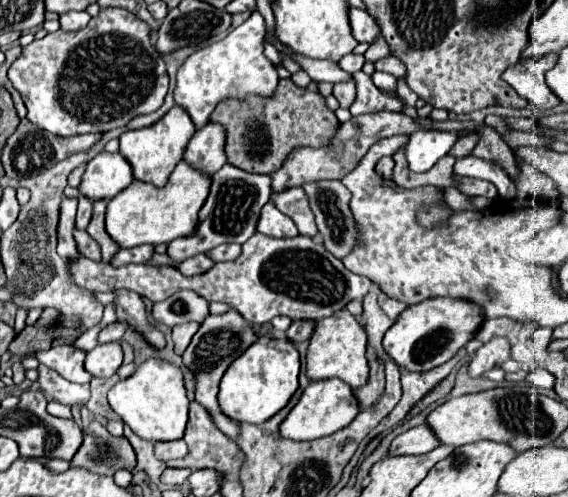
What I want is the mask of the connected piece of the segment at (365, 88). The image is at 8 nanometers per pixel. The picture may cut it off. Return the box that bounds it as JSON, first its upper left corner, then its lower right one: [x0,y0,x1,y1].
[350,72,402,116]

